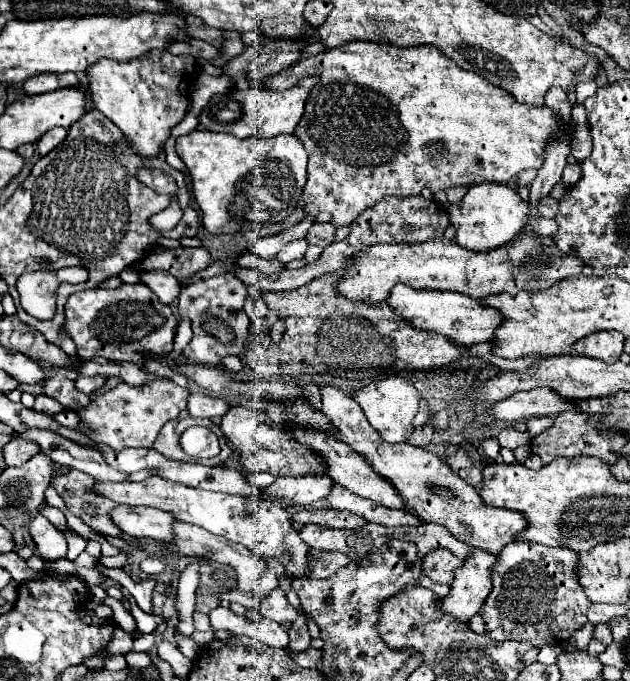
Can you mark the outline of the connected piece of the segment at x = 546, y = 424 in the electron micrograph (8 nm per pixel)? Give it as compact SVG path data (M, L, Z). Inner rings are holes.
M542 416L542 418L530 418L530 420L526 420L526 426L528 426L530 436L538 436L544 430L548 430L552 426L552 422L554 420L550 416Z

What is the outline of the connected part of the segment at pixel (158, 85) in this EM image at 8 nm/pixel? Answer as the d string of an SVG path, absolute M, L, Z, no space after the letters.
M150 50L126 64L102 58L86 70L86 88L90 90L94 108L126 134L132 148L142 158L156 158L189 105L184 70L188 70L188 64L180 62L180 56L172 56L168 50Z

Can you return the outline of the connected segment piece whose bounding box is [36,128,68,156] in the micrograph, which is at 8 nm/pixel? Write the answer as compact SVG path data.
M54 128L54 130L48 130L48 132L36 142L38 154L40 154L40 156L46 156L50 150L54 150L54 148L66 138L66 134L68 134L66 128Z

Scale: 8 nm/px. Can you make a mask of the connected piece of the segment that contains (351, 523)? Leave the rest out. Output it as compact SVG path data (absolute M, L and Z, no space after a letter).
M302 510L292 514L292 520L296 524L320 524L328 528L360 528L366 524L364 518L358 518L350 512L340 510Z

